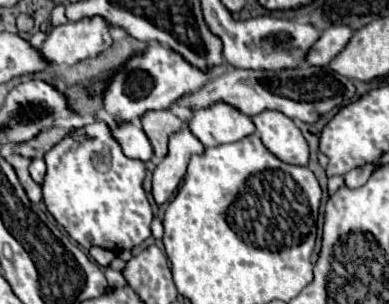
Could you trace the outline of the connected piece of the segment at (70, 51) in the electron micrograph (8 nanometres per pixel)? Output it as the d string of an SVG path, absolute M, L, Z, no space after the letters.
M91 17L55 27L39 53L49 65L75 65L109 49L111 43L109 25L101 17Z

